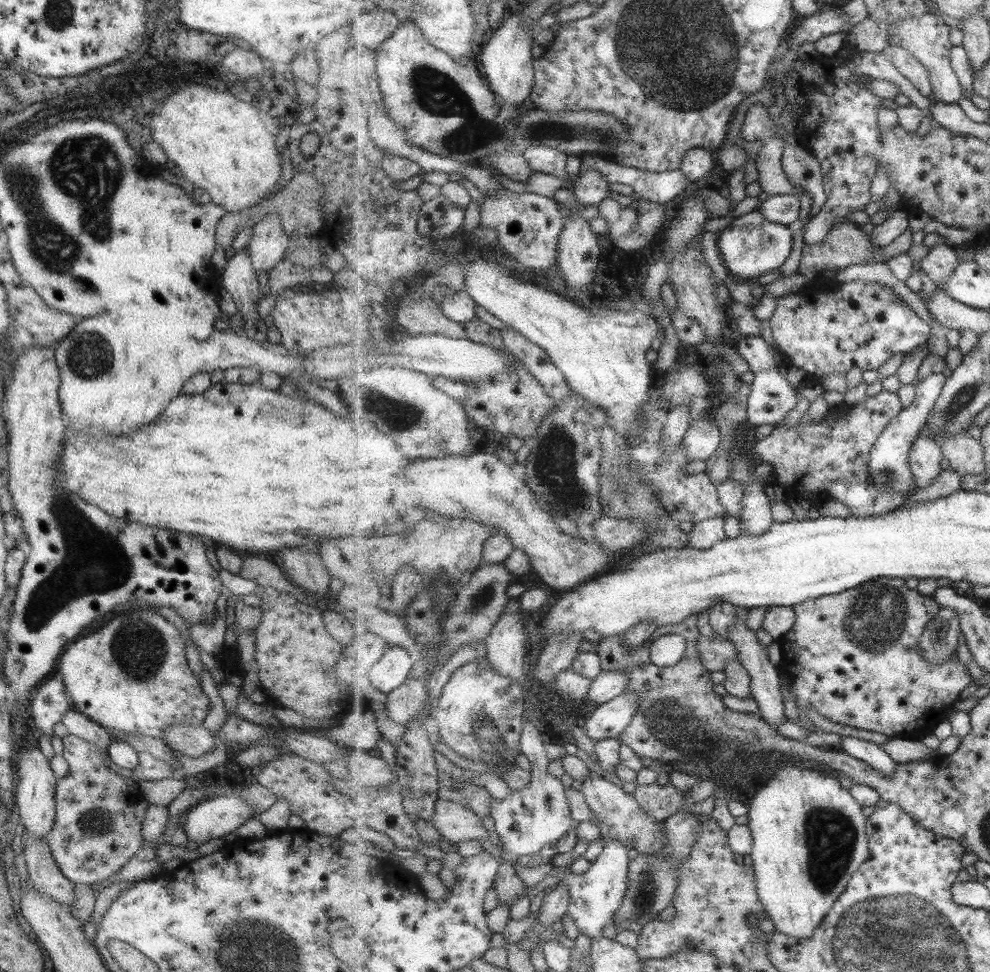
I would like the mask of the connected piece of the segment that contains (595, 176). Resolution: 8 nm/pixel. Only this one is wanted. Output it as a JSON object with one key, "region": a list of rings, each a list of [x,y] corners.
{"region":[[[592,167],[581,171],[576,177],[575,194],[579,203],[599,205],[607,198],[616,197],[612,192],[612,184],[606,180],[606,175]]]}

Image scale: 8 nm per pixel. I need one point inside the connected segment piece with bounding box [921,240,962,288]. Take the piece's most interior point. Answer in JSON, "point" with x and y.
{"point":[942,263]}

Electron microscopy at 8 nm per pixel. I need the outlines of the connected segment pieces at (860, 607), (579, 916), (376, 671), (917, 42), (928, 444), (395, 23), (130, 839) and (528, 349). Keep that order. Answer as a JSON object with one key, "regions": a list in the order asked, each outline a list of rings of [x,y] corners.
{"regions":[[[[880,577],[870,580],[867,584],[854,588],[853,590],[846,590],[841,594],[834,594],[832,596],[825,596],[816,598],[795,607],[798,613],[798,622],[794,625],[794,628],[780,638],[778,643],[782,646],[782,664],[781,669],[790,680],[794,681],[794,692],[796,701],[799,704],[799,722],[800,725],[810,733],[811,722],[810,710],[817,710],[819,714],[822,714],[824,718],[828,718],[832,722],[840,722],[848,726],[854,726],[862,730],[871,730],[874,732],[881,732],[887,734],[892,738],[913,739],[916,741],[923,740],[930,734],[933,734],[936,730],[936,726],[940,722],[946,722],[951,718],[951,715],[955,712],[954,704],[960,701],[962,698],[962,692],[974,683],[974,676],[970,674],[968,666],[962,662],[960,656],[954,656],[950,658],[950,662],[944,662],[944,664],[934,664],[928,662],[922,654],[920,654],[920,645],[925,635],[926,626],[938,616],[943,607],[936,602],[933,598],[926,595],[922,595],[919,590],[910,590],[906,585],[906,579],[903,578],[888,578]]],[[[592,821],[579,823],[577,825],[577,836],[578,839],[586,840],[590,845],[597,840],[605,840],[605,851],[582,875],[572,872],[571,869],[554,870],[551,874],[559,878],[561,884],[567,884],[571,890],[571,912],[562,919],[565,929],[564,934],[572,940],[578,940],[580,933],[582,933],[594,940],[604,936],[604,926],[606,924],[613,924],[615,914],[626,896],[627,884],[630,882],[630,865],[633,861],[630,856],[631,846],[623,840],[605,838],[601,832],[601,826]]],[[[390,646],[384,658],[371,671],[370,681],[378,690],[390,694],[404,686],[411,678],[414,668],[414,660],[408,648]]],[[[928,13],[922,18],[912,17],[901,25],[892,27],[896,27],[889,32],[892,36],[892,43],[906,48],[914,58],[918,58],[930,70],[930,78],[934,82],[934,96],[938,98],[937,102],[958,104],[960,98],[965,96],[961,79],[953,68],[953,49],[955,46],[950,40],[951,26],[946,24],[938,15]]],[[[924,433],[918,437],[910,453],[910,464],[918,486],[928,488],[934,484],[942,472],[942,460],[944,460],[944,449],[928,434]]],[[[386,9],[373,10],[362,20],[362,16],[350,18],[350,37],[348,47],[366,46],[372,51],[379,51],[386,40],[394,37],[394,33],[404,22],[398,14]]],[[[72,734],[68,736],[64,736],[61,738],[63,741],[63,757],[67,760],[67,763],[69,764],[69,772],[66,773],[66,776],[64,778],[61,778],[56,785],[56,794],[55,794],[55,812],[56,812],[56,818],[54,821],[54,826],[50,829],[50,832],[48,835],[45,836],[45,840],[49,844],[52,856],[54,857],[54,860],[56,861],[56,864],[58,865],[58,868],[61,870],[61,873],[72,882],[75,882],[75,884],[91,884],[106,880],[113,876],[115,872],[118,872],[121,868],[124,868],[134,856],[136,856],[136,853],[143,847],[143,844],[145,844],[145,840],[142,834],[142,825],[141,822],[136,818],[136,812],[134,812],[134,806],[136,806],[136,802],[138,802],[139,797],[145,796],[142,793],[134,793],[132,791],[132,787],[126,784],[124,781],[124,778],[122,775],[118,775],[114,770],[110,768],[110,765],[108,764],[107,758],[109,756],[106,753],[103,753],[102,751],[99,751],[99,748],[95,744],[90,744],[87,740],[84,740],[83,738],[74,736]]],[[[513,329],[503,332],[507,348],[524,362],[526,369],[538,377],[552,398],[560,402],[573,393],[566,375],[539,344]]]]}

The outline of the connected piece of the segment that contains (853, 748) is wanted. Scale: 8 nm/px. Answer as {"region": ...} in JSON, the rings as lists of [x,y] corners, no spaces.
{"region":[[[852,736],[843,737],[841,744],[846,753],[864,760],[870,766],[889,775],[895,773],[898,762],[890,756],[890,753],[881,744]]]}

